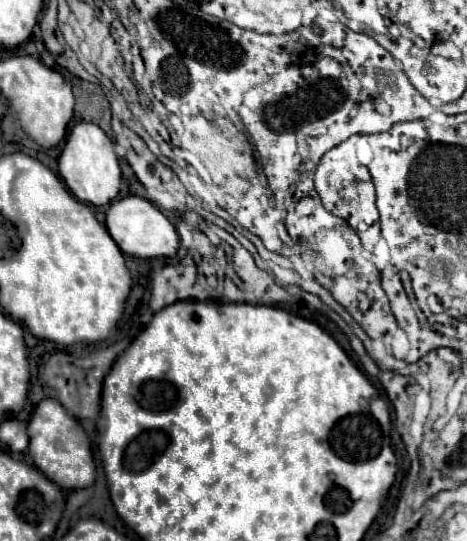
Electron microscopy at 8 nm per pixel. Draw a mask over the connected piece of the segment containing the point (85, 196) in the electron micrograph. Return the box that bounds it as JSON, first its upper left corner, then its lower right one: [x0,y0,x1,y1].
[59,121,121,207]

